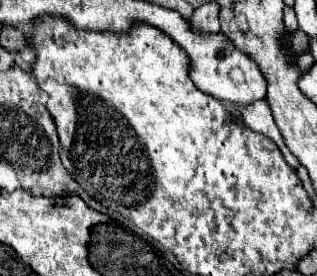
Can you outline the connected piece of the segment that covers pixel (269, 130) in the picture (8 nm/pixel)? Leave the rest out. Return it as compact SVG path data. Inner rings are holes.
M258 100L258 102L250 104L250 106L230 106L230 110L232 110L234 114L238 114L238 116L242 118L242 122L246 122L246 126L250 126L252 130L256 130L256 132L268 136L270 140L274 140L276 146L280 148L284 160L286 160L292 168L298 168L298 166L300 166L298 158L292 156L292 152L288 150L288 146L284 144L284 138L282 138L278 126L274 124L272 110L270 110L270 106L268 106L266 100Z

